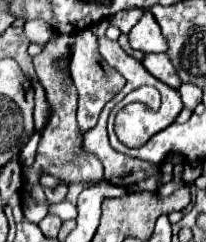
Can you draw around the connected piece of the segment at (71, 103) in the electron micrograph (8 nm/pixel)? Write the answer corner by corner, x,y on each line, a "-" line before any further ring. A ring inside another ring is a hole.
55,34
43,47
42,51
34,58
34,68
38,74
38,80
42,82
42,86
48,92
48,100
52,104
52,114
50,120
42,132
40,144
38,144
38,154
36,154
36,162
32,166
32,172
24,172
24,188
30,190
32,186
38,184
38,176
40,172
48,172
56,178
60,178
64,184
76,184
76,182
88,182
88,184
98,184
102,178
102,164
98,162
96,156
84,154
80,150
82,144
82,132
78,130
77,108
78,94
72,80
66,78
58,68
55,61
61,60
69,54
69,59
72,57
74,48
75,35
70,34

